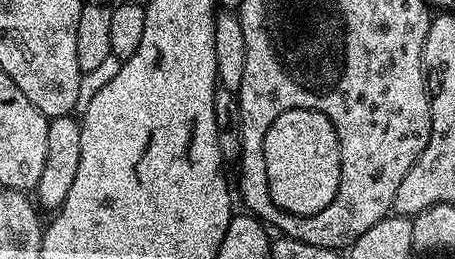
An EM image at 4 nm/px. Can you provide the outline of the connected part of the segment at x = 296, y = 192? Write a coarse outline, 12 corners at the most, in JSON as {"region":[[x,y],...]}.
{"region":[[291,108],[263,138],[271,200],[313,216],[337,196],[330,118]]}

